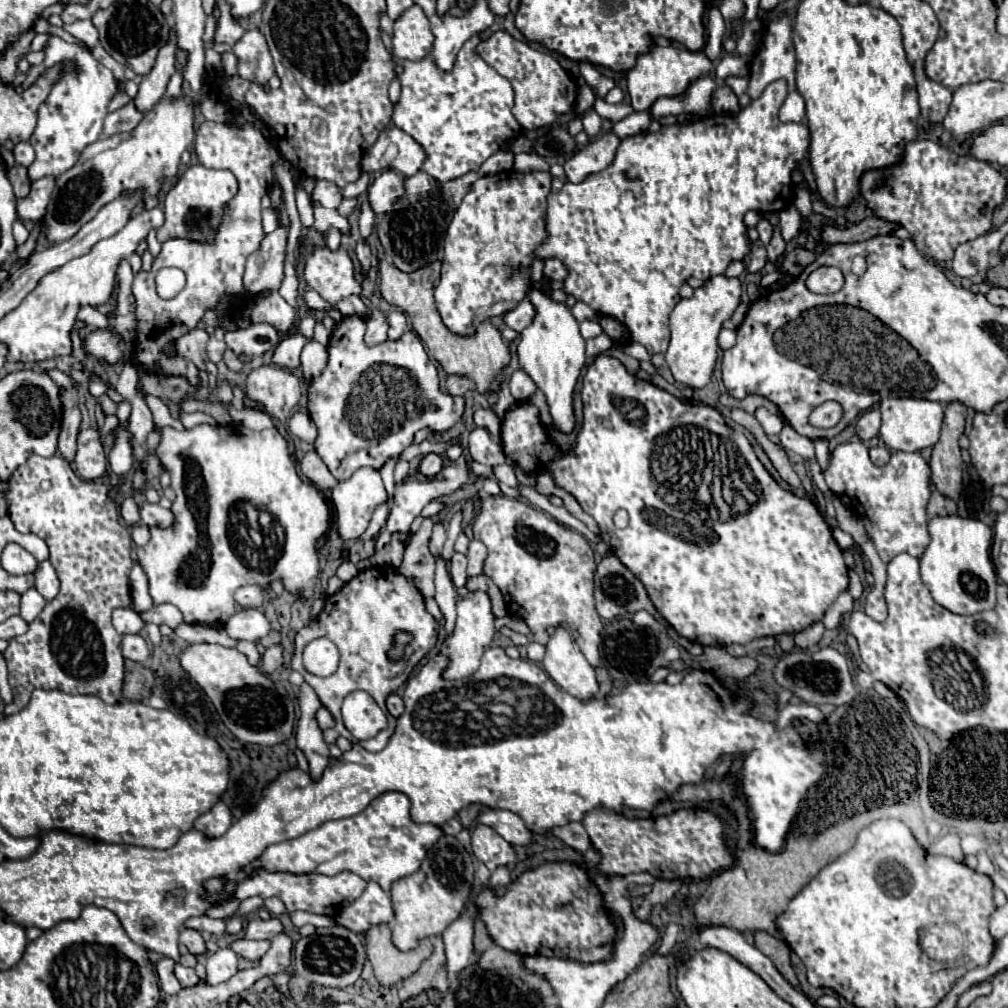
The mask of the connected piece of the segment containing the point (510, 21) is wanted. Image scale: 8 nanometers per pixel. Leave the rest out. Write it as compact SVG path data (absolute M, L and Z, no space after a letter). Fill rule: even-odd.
M510 10L506 16L504 16L504 30L512 36L512 38L516 38L516 40L520 40L520 42L526 42L526 38L518 32L518 28L514 26L514 10Z

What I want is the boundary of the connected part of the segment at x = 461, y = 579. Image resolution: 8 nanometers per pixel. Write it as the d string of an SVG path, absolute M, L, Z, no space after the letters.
M454 554L452 562L450 562L450 574L454 580L456 588L462 588L466 584L466 556L464 554Z

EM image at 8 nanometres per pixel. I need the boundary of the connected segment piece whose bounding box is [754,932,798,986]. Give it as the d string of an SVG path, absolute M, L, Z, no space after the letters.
M756 932L754 934L754 942L756 942L756 948L766 954L768 958L772 958L774 966L778 966L780 974L792 984L792 986L798 986L798 978L790 966L790 956L788 956L788 948L782 940L766 934L766 932Z

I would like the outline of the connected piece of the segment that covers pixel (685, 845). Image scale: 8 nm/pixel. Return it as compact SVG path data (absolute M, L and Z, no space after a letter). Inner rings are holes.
M598 808L586 814L582 820L592 848L600 852L602 860L598 864L598 872L606 878L614 874L636 874L650 872L654 878L706 878L712 872L730 866L732 854L728 852L722 832L722 820L706 810L678 810L664 818L648 818L648 820L628 820L616 812Z

